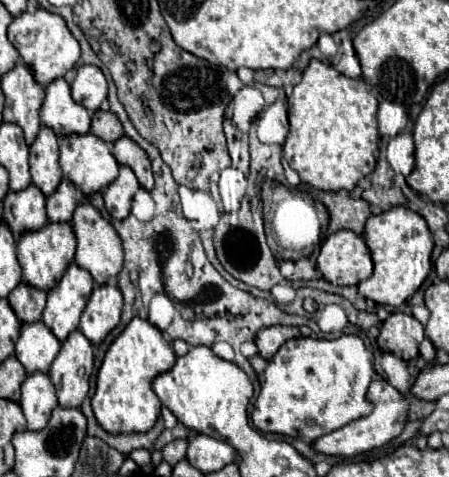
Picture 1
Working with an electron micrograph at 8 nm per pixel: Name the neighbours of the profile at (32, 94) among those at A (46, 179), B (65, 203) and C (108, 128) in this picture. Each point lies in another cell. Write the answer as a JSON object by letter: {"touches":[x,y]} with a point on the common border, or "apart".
{"A":{"touches":[36,135]},"B":"apart","C":"apart"}

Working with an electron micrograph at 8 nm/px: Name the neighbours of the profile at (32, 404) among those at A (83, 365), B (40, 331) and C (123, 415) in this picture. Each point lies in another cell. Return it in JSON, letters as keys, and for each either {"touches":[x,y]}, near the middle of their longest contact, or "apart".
{"A":{"touches":[53,388]},"B":{"touches":[38,371]},"C":"apart"}

